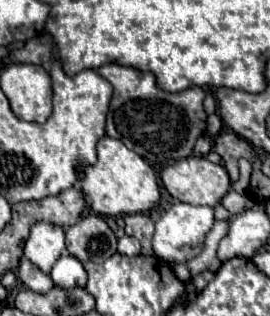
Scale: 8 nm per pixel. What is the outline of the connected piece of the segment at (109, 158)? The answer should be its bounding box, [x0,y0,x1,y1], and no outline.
[79,135,159,217]

